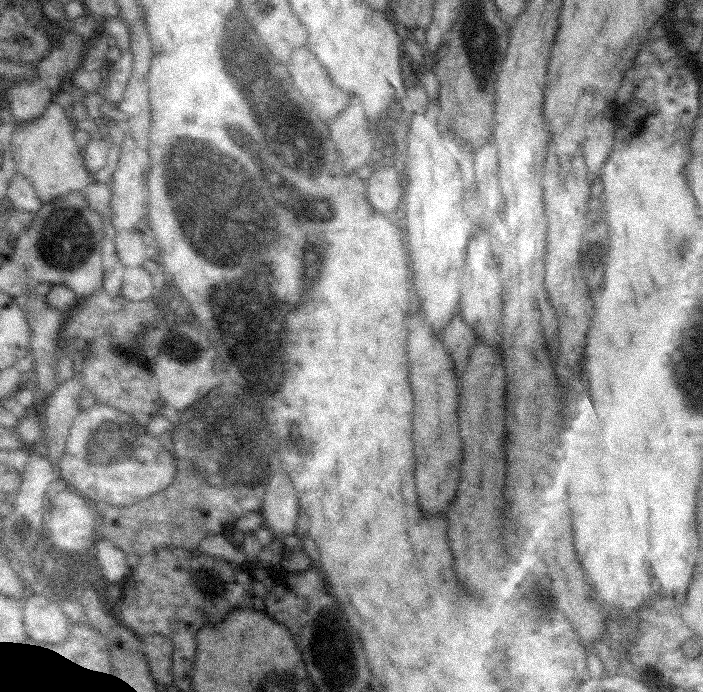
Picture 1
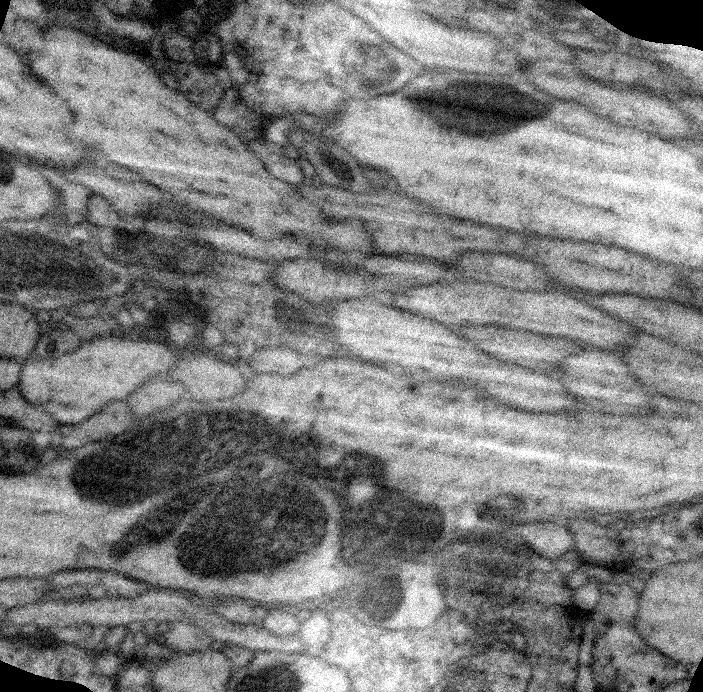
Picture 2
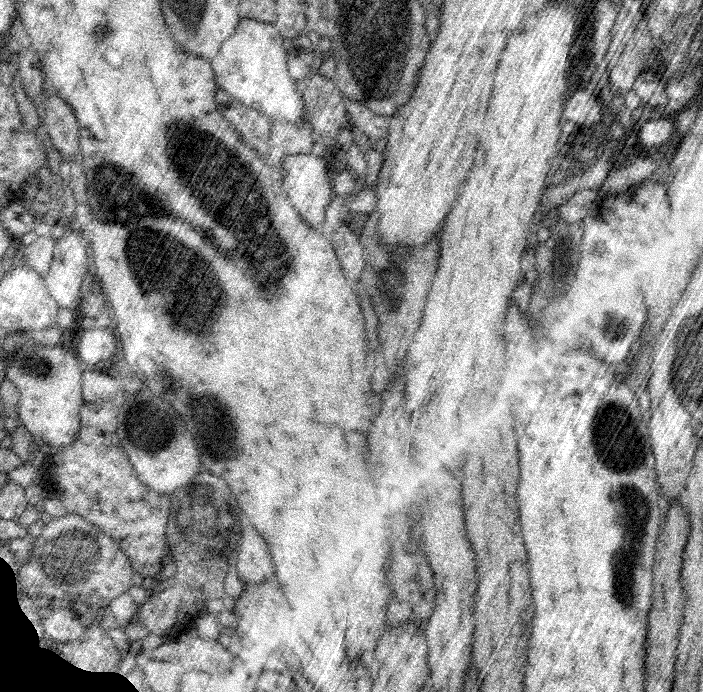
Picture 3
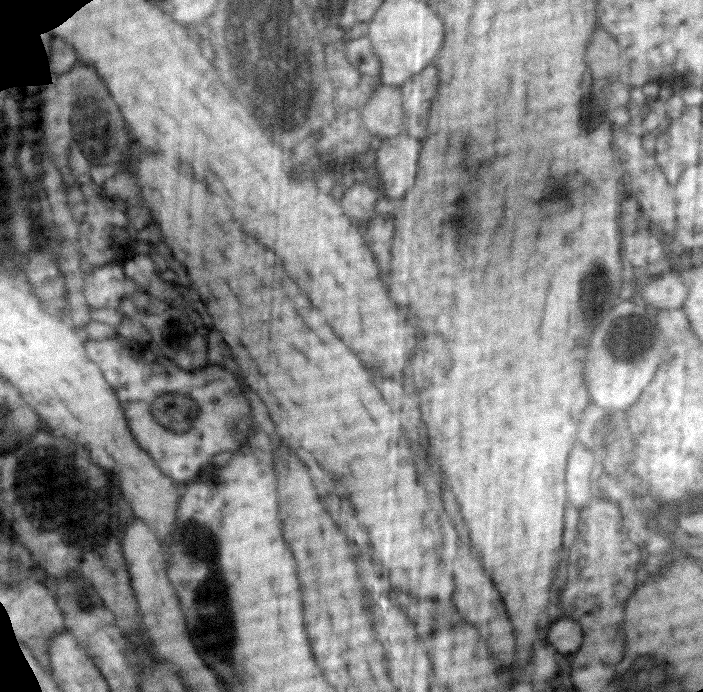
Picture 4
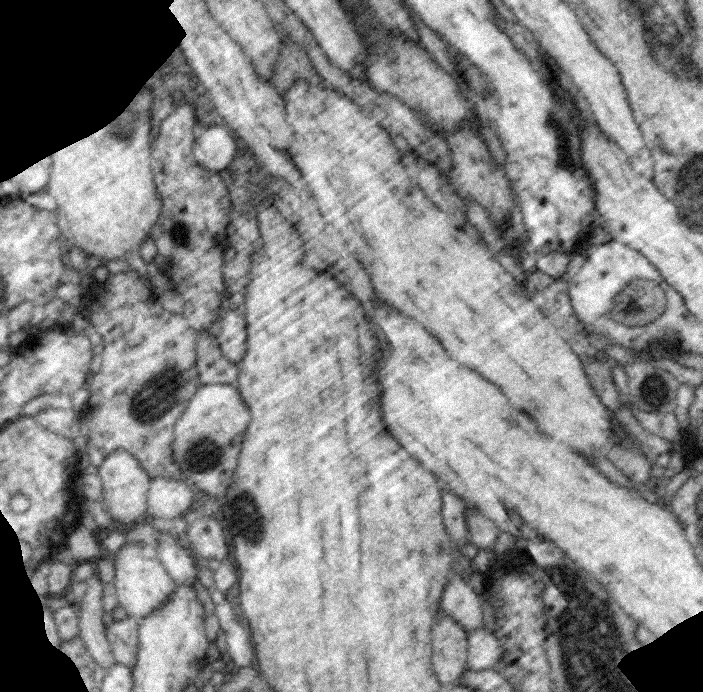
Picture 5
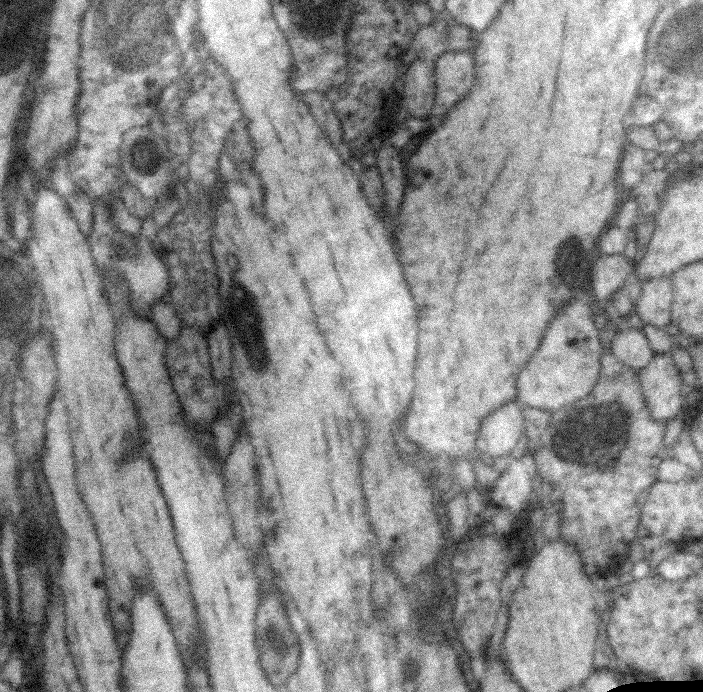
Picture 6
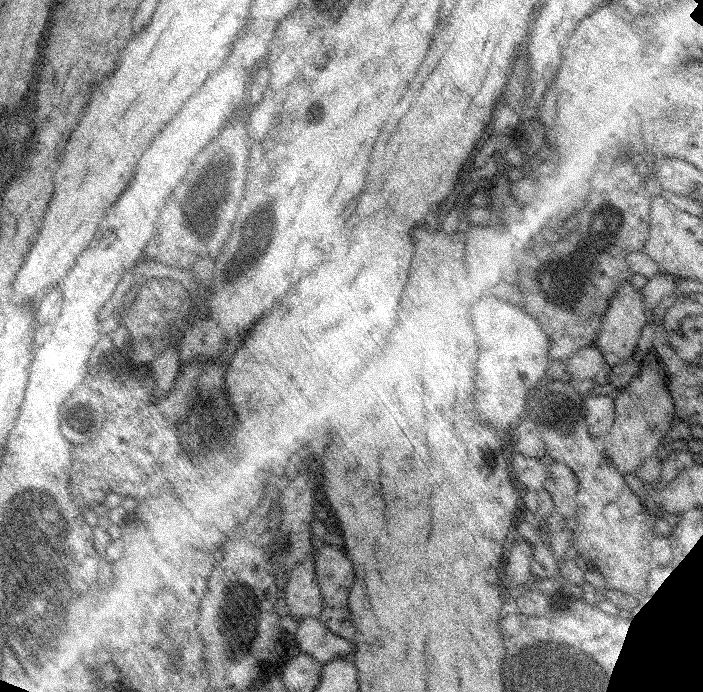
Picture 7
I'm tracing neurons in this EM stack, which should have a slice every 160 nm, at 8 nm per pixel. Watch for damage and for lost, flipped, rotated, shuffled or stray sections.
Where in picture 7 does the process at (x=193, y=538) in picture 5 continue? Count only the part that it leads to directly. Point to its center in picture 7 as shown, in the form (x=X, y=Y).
(x=528, y=440)

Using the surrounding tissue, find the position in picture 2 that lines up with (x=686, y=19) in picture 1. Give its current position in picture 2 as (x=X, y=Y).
(x=154, y=41)

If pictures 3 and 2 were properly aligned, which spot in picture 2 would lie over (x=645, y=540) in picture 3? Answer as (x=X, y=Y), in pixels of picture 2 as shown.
(x=588, y=120)

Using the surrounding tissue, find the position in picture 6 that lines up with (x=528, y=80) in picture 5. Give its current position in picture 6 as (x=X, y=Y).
(x=113, y=499)

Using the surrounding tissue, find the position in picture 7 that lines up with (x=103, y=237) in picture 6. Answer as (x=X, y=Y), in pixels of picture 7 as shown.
(x=59, y=318)

